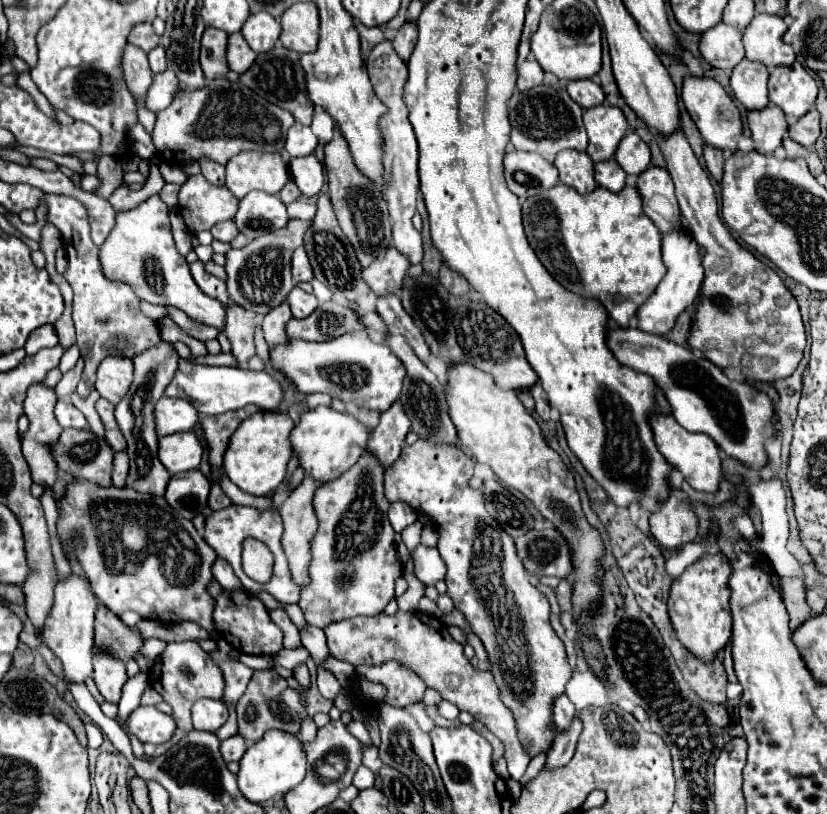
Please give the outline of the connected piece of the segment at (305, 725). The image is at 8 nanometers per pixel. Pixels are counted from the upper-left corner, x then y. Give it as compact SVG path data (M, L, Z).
M307 718L305 722L301 723L301 732L299 732L299 736L301 736L303 742L315 740L315 736L317 736L317 726L315 726L315 722L313 722L311 718Z

